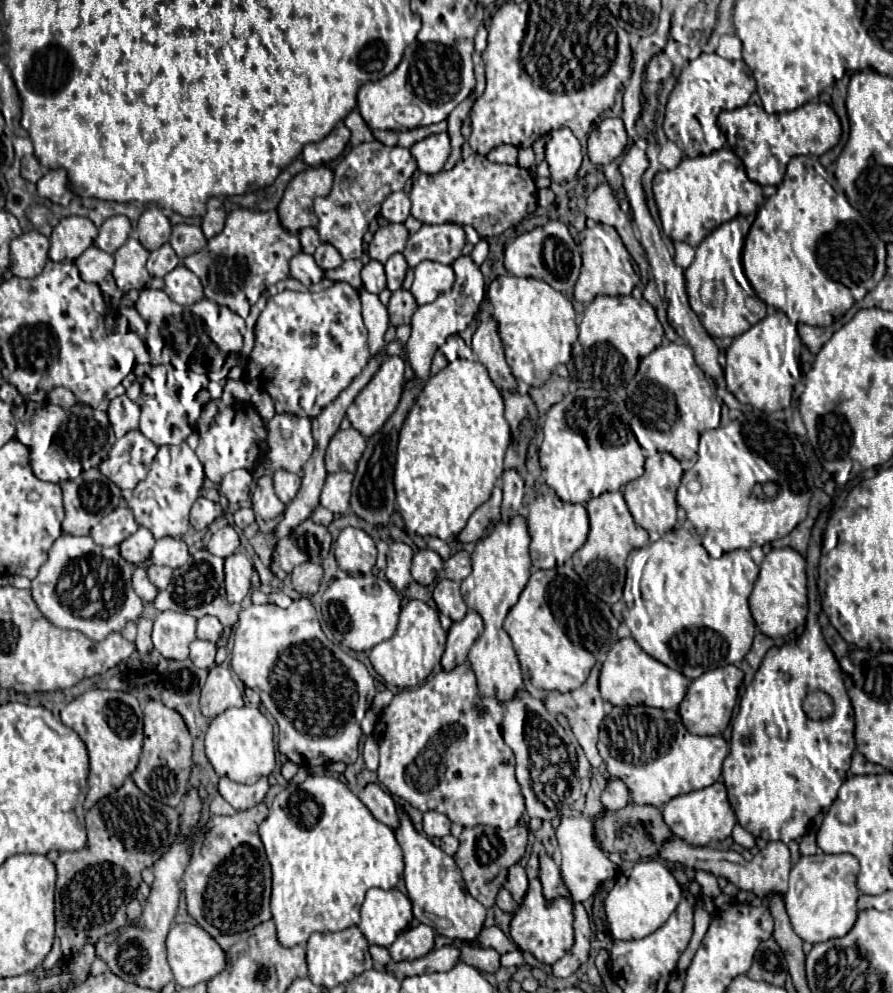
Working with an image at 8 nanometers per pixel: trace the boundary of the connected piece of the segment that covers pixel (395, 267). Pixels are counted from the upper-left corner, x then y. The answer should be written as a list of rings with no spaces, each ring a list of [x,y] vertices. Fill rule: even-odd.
[[[393,254],[387,262],[385,262],[385,272],[387,272],[387,288],[391,292],[399,290],[405,274],[407,274],[407,262],[403,258],[403,254]]]

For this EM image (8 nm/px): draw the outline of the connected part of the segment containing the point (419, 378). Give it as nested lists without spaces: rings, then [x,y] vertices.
[[[461,256],[453,262],[453,270],[455,270],[455,284],[451,288],[451,292],[443,294],[441,298],[437,298],[431,304],[419,306],[417,312],[413,314],[411,320],[411,336],[407,340],[407,354],[409,354],[409,366],[413,370],[413,380],[415,380],[415,388],[421,390],[429,378],[429,366],[431,360],[435,356],[435,352],[441,348],[441,344],[445,344],[447,336],[463,332],[473,316],[477,314],[483,298],[485,298],[485,282],[483,282],[483,274],[479,270],[479,266],[473,264],[473,260],[469,256]]]

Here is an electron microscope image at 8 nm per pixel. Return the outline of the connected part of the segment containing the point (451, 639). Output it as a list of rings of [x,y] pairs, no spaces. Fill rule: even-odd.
[[[469,612],[461,622],[455,622],[447,634],[447,648],[441,658],[441,666],[445,672],[467,660],[469,648],[475,644],[479,634],[483,632],[483,622],[475,612]]]

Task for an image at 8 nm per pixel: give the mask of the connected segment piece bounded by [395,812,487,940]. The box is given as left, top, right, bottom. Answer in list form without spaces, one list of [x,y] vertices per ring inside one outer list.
[[[407,812],[399,816],[399,826],[395,828],[395,838],[403,850],[403,880],[409,892],[409,900],[413,904],[413,916],[435,928],[441,936],[447,936],[451,940],[473,940],[485,922],[487,908],[479,904],[467,888],[463,888],[463,878],[459,872],[459,866],[451,856],[447,856],[441,848],[437,848],[425,834],[419,834],[413,828],[413,822]]]

